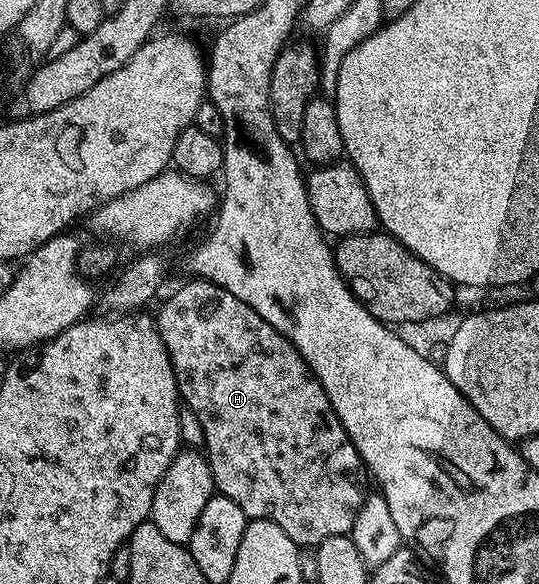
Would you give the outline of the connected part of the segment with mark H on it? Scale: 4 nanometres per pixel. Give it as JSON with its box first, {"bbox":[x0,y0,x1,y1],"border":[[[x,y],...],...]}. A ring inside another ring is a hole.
{"bbox":[155,278,367,546],"border":[[[193,278],[188,282],[190,284],[183,285],[158,312],[155,312],[155,319],[159,334],[167,346],[171,366],[175,370],[177,391],[184,407],[194,412],[203,428],[205,435],[203,448],[211,466],[214,489],[220,495],[231,498],[231,502],[235,502],[235,506],[239,506],[239,510],[243,510],[243,514],[249,520],[270,520],[283,526],[283,530],[287,530],[287,534],[298,546],[316,546],[323,542],[323,538],[350,535],[355,518],[359,514],[359,506],[363,506],[367,495],[367,489],[365,489],[367,473],[361,463],[361,455],[349,441],[349,435],[343,430],[323,386],[314,378],[313,372],[296,346],[283,334],[279,334],[279,330],[271,327],[262,316],[255,314],[255,310],[251,310],[247,302],[239,302],[235,294],[223,290],[211,280]]]}

